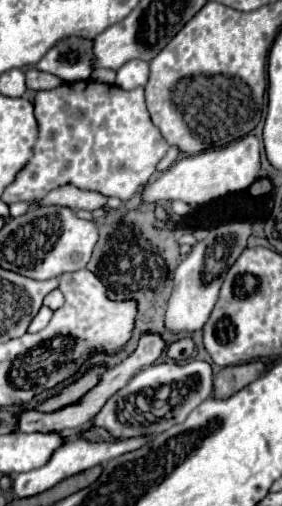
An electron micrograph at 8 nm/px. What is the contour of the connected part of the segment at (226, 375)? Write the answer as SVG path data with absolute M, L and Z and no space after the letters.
M261 361L223 367L213 379L215 397L219 397L219 399L231 397L235 391L239 391L239 389L247 387L247 383L255 381L263 373L263 369L265 369L265 365Z

